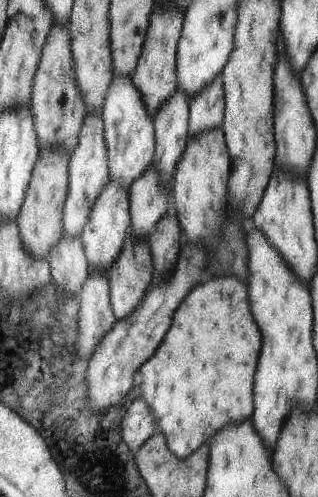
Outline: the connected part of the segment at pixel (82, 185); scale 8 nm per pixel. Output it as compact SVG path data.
M87 112L83 130L80 132L78 144L71 151L70 158L70 184L68 185L67 202L63 208L63 234L66 236L80 236L93 201L100 196L111 180L108 166L107 139L104 138L103 112Z

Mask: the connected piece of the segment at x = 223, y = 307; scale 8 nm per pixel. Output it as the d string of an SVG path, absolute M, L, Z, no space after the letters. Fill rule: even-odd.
M212 278L204 284L196 286L192 294L180 306L180 314L176 314L176 322L172 322L172 330L168 330L168 338L164 338L164 346L156 350L156 358L140 370L142 374L142 396L154 416L158 418L158 426L162 434L168 438L168 450L176 454L180 460L200 449L200 446L218 434L224 424L230 420L246 420L252 414L252 382L258 362L258 350L262 346L258 326L250 314L248 292L246 286L236 278Z

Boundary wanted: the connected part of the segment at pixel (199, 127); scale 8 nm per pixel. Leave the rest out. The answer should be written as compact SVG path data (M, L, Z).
M218 76L210 86L206 86L191 99L188 119L190 138L196 138L198 134L214 128L221 128L225 110L222 77Z

